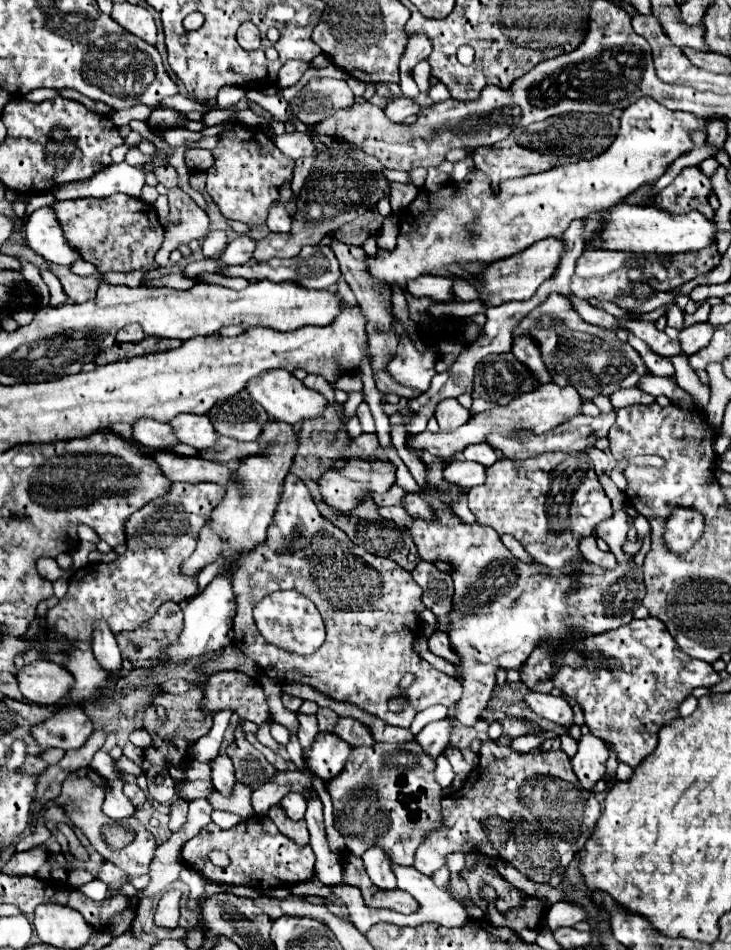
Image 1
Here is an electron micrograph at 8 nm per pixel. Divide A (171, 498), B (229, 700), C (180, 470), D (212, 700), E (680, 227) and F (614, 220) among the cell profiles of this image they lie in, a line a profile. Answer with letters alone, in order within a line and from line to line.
A
B D
C
E F

